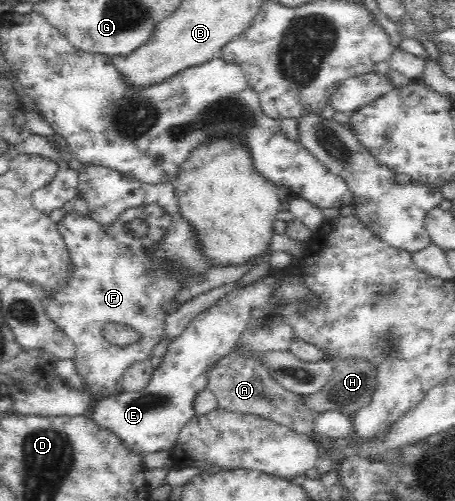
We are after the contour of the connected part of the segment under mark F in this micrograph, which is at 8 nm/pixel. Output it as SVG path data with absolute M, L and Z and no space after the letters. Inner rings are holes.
M157 204L129 208L112 226L101 226L76 211L67 213L58 223L66 247L70 249L74 272L72 280L64 284L60 292L42 301L49 318L74 344L73 362L78 377L84 380L84 389L94 402L124 393L124 376L134 364L150 359L150 352L162 342L166 316L180 306L174 296L182 288L181 280L175 274L167 276L163 270L155 270L153 264L157 260L147 260L151 246L164 236L170 223L170 213ZM134 220L146 223L144 236L136 237L126 229L126 224ZM108 324L130 328L138 337L136 342L128 346L111 344L104 337L104 328Z

